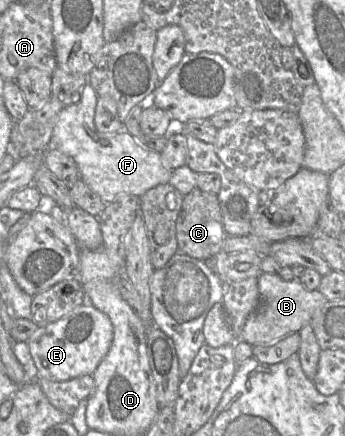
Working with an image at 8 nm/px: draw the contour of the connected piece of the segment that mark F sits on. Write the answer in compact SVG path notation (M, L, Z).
M85 84L78 103L63 107L52 134L52 144L76 162L81 179L106 204L126 195L142 196L149 189L169 183L172 170L166 169L160 153L138 143L124 128L118 132L100 132L94 123L97 93Z

